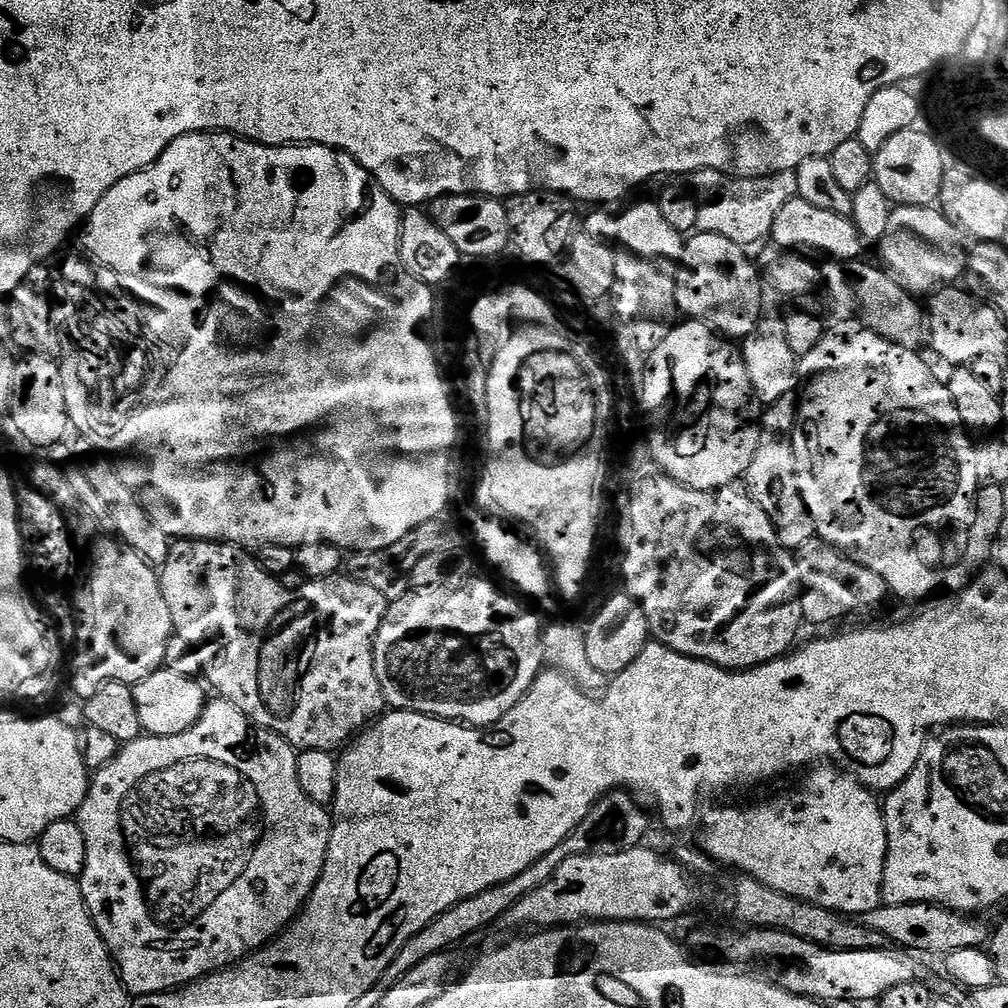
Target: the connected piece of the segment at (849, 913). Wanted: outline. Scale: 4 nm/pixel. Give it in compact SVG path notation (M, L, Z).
M816 766L812 773L793 790L789 796L781 800L764 800L761 804L752 804L749 808L716 808L708 817L705 815L704 829L700 832L699 847L713 861L729 864L737 868L737 873L745 876L753 876L758 882L770 886L787 896L793 896L796 900L804 900L807 904L817 904L823 908L829 908L832 912L841 913L849 918L863 917L865 912L872 912L882 903L882 889L884 887L884 867L886 866L886 854L888 853L888 839L886 838L886 822L884 810L877 793L868 788L862 782L858 782L849 772L845 772L835 766Z

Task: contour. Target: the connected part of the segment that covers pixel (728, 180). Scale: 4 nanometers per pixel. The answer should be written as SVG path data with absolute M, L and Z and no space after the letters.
M713 168L691 173L691 191L698 204L696 232L722 234L730 242L741 246L768 240L772 235L774 218L786 206L786 202L797 199L798 178L795 171L775 172L772 176L727 176Z

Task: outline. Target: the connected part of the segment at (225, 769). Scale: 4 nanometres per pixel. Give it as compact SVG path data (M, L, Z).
M212 698L205 703L204 717L190 726L190 730L173 736L145 734L123 745L112 761L94 772L78 813L82 838L86 838L86 866L78 879L94 926L116 961L120 982L133 997L170 992L185 984L195 984L223 968L231 968L281 935L308 903L328 857L332 818L325 805L306 798L302 786L298 786L297 755L297 749L287 744L277 732L252 723L234 702Z

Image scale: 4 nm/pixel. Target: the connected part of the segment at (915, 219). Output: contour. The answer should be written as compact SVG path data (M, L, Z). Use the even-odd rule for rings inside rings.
M896 206L893 207L890 214L890 223L888 223L886 234L878 241L878 248L880 248L881 258L884 259L883 267L903 284L907 292L928 294L941 286L948 286L959 281L956 279L959 276L961 279L965 275L966 248L965 245L960 245L960 240L962 241L962 236L956 225L944 215L939 207Z

